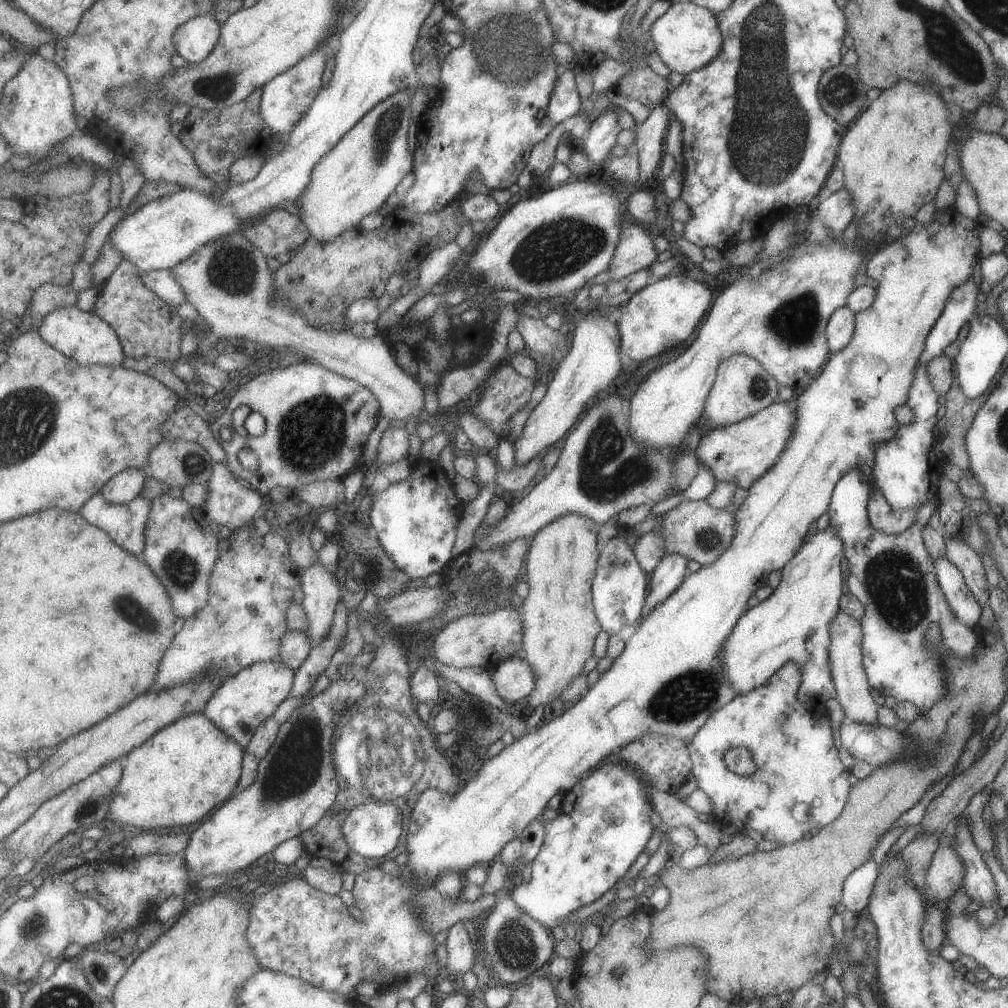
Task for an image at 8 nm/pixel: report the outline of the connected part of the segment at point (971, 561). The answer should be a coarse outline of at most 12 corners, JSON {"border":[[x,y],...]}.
{"border":[[942,534],[946,555],[982,608],[989,602],[983,561],[964,540]]}

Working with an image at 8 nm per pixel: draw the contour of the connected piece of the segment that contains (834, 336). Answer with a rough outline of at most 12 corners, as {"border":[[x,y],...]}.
{"border":[[837,309],[827,325],[831,354],[844,349],[855,332],[855,313]]}

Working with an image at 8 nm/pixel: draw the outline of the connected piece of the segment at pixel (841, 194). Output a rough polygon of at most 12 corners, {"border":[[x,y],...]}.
{"border":[[846,188],[821,201],[816,210],[836,236],[855,220]]}

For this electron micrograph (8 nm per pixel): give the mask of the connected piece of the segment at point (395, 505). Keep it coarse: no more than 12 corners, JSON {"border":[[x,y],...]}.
{"border":[[437,461],[376,493],[367,521],[416,579],[456,558],[464,507]]}

